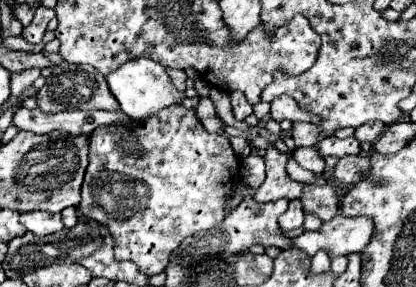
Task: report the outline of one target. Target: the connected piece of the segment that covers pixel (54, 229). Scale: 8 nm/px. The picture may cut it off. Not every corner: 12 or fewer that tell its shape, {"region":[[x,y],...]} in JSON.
{"region":[[44,211],[22,213],[36,237],[64,231],[62,217]]}

